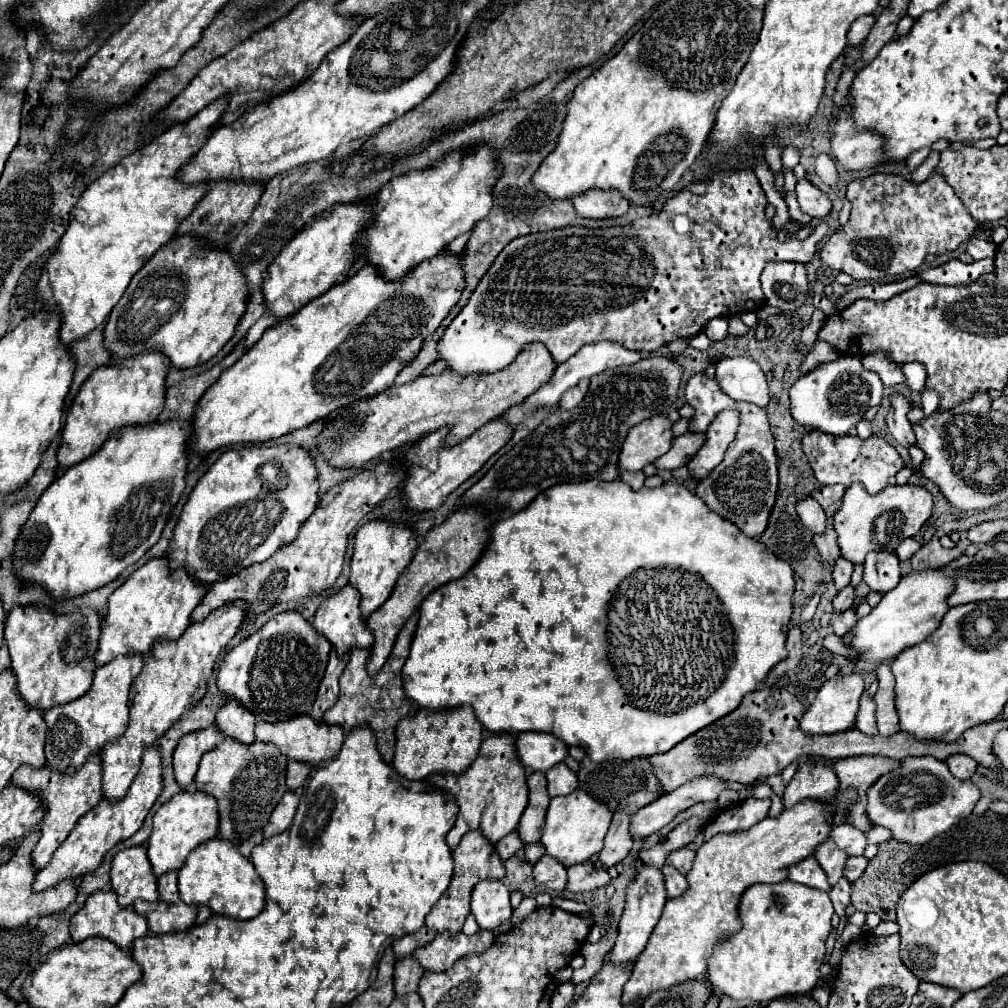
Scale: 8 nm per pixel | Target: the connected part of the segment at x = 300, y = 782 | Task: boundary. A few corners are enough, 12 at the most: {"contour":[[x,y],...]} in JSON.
{"contour":[[289,762],[287,790],[303,787],[309,764]]}

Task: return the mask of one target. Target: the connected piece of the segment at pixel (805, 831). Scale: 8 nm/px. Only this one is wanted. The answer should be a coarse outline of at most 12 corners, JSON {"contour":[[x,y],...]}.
{"contour":[[855,790],[805,800],[697,850],[623,1004],[699,980],[739,932],[741,894],[781,882]]}

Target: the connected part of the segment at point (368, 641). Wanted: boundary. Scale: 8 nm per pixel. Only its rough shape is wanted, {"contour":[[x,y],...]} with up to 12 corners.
{"contour":[[349,584],[317,608],[311,624],[339,658],[373,636]]}

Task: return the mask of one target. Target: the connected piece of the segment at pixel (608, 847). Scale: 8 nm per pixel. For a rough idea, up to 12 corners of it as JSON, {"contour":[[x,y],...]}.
{"contour":[[613,814],[599,860],[621,862],[633,846],[629,814]]}

